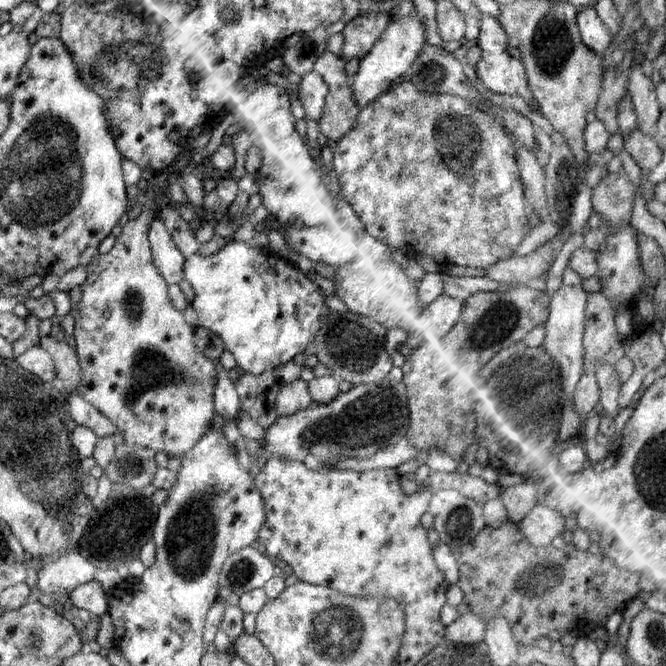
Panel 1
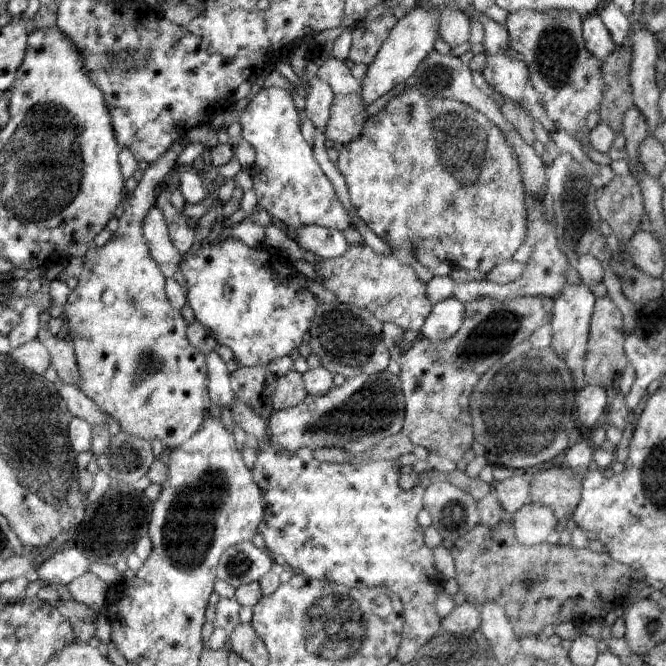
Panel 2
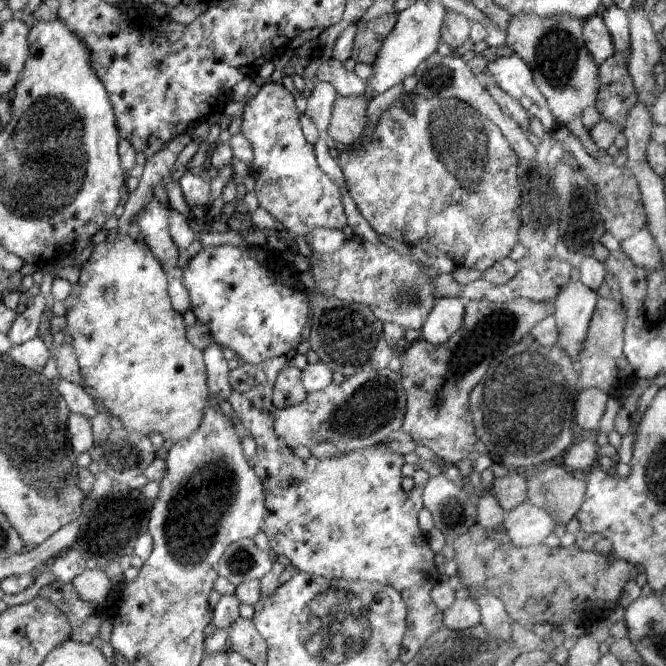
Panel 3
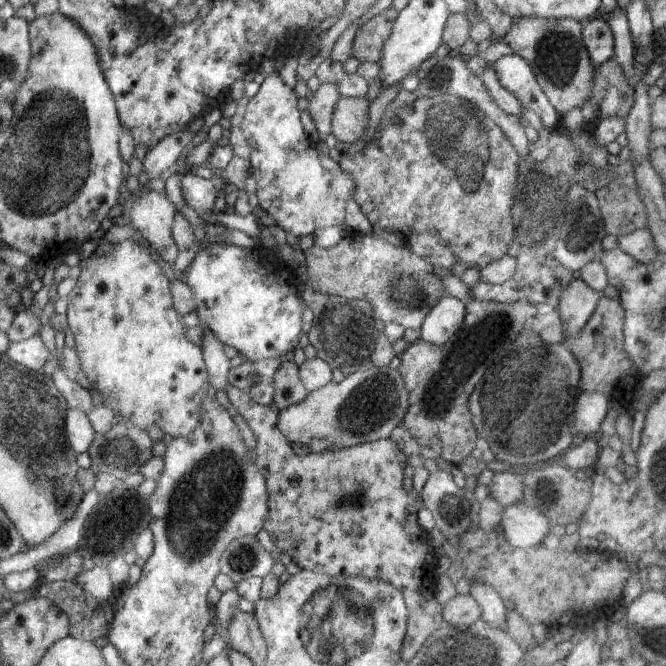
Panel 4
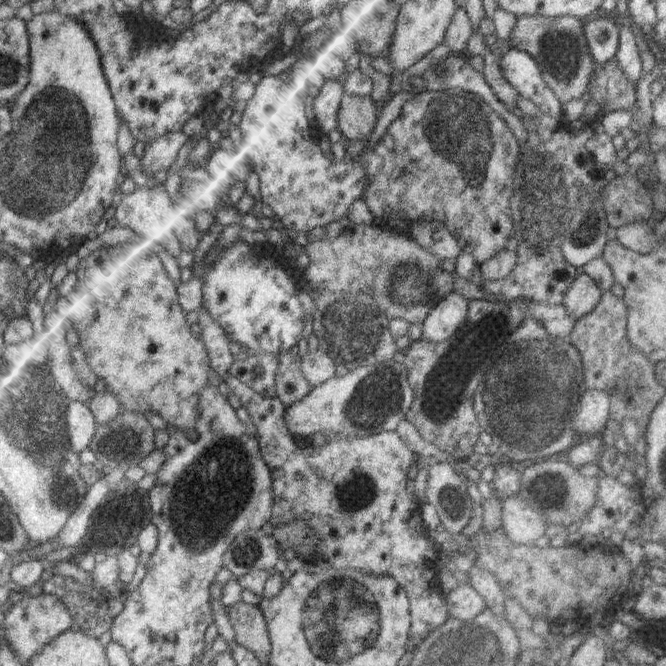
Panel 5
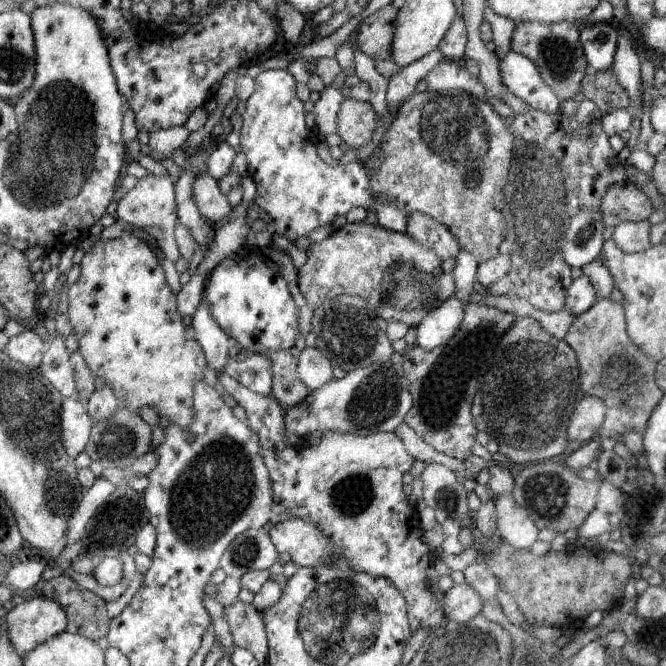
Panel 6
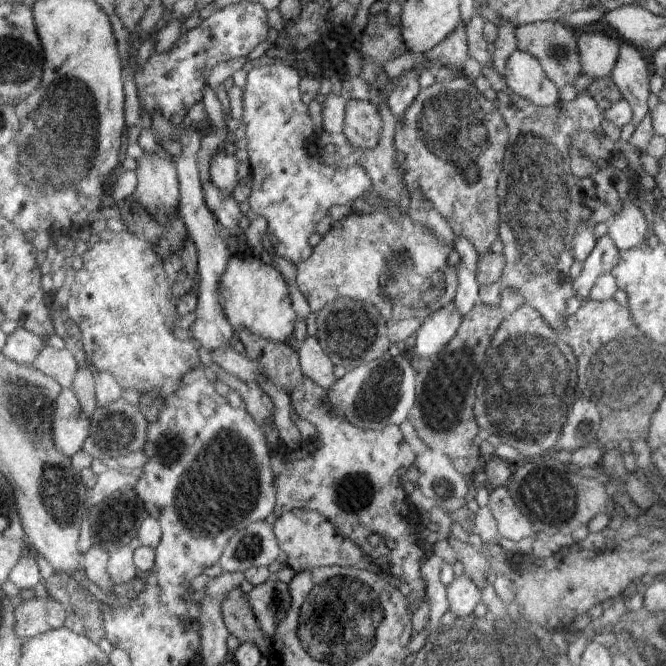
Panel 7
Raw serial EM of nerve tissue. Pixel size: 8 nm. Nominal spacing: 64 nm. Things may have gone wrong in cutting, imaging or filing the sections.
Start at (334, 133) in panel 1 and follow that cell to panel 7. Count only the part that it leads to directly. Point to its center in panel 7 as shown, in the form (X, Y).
(363, 122)

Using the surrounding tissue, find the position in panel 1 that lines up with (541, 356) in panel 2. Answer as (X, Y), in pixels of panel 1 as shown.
(537, 351)

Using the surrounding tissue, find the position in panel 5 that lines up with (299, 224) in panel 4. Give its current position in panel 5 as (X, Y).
(302, 220)

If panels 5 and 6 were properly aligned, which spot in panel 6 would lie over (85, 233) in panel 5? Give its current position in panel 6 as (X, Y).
(88, 229)

